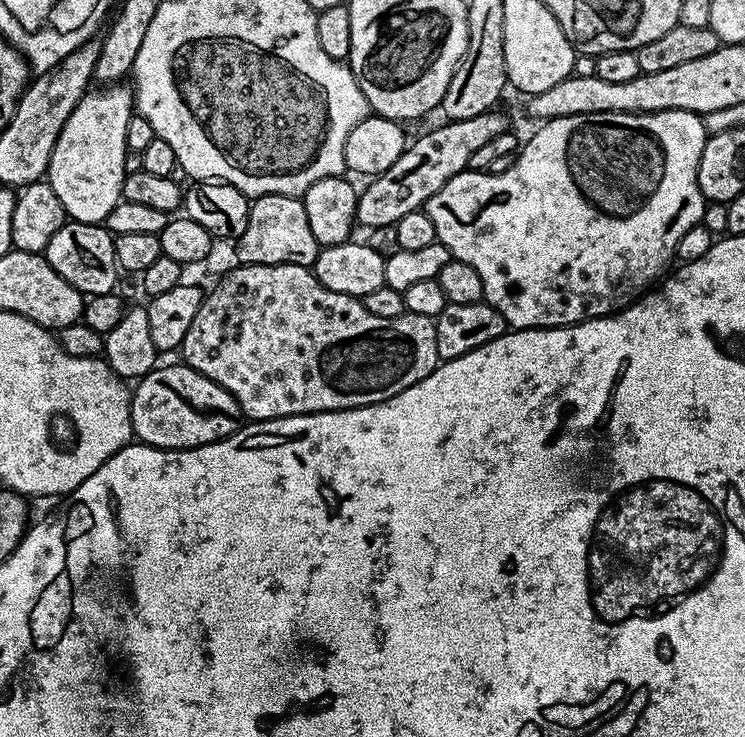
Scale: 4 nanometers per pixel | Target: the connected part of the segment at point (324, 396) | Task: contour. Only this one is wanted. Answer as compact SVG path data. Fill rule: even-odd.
M240 264L233 272L228 272L205 295L198 314L194 314L194 322L190 322L190 330L186 330L186 338L182 345L183 363L193 368L198 374L210 378L218 386L222 386L238 402L249 421L277 420L287 416L305 416L311 412L337 412L347 408L361 408L377 404L383 400L394 398L394 394L402 394L414 382L422 382L426 374L430 374L441 363L438 354L438 341L434 339L436 321L430 316L419 316L405 311L398 318L377 318L366 310L363 299L346 294L334 294L334 290L326 290L322 282L312 273L311 268L294 266L293 264L275 264L262 266L261 264Z

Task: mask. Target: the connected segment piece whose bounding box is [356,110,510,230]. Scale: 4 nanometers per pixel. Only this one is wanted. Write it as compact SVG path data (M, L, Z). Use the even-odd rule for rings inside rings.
M500 110L483 112L478 118L462 118L461 120L448 120L437 128L429 130L425 136L420 136L416 141L409 143L404 153L380 176L373 176L367 181L368 184L356 198L356 224L371 228L392 226L406 214L419 212L427 205L428 199L450 178L468 168L470 158L481 146L486 146L490 138L498 138L498 134L509 131L510 124Z

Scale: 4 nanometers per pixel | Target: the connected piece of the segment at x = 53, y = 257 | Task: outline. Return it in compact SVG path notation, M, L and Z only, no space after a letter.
M68 220L62 230L58 230L54 238L50 238L50 246L42 255L55 272L62 274L62 278L70 282L70 286L83 292L85 297L90 297L117 291L118 265L114 254L115 245L112 233L104 224Z

